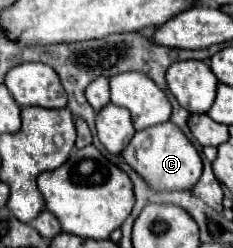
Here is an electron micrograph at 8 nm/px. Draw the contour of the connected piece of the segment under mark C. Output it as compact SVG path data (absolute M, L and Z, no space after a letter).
M172 122L156 124L146 130L134 134L130 144L122 152L128 166L132 166L142 180L156 192L176 192L176 190L192 190L198 184L202 174L202 160L192 142L174 126Z

